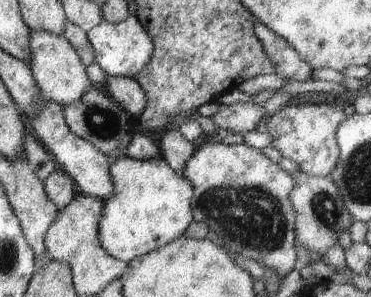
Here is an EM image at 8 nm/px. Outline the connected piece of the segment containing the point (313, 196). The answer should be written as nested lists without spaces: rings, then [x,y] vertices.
[[[301,170],[290,173],[290,176],[294,179],[290,200],[296,213],[296,237],[307,250],[318,251],[326,257],[327,250],[335,243],[338,244],[340,234],[353,224],[351,214],[329,177],[310,176]]]

